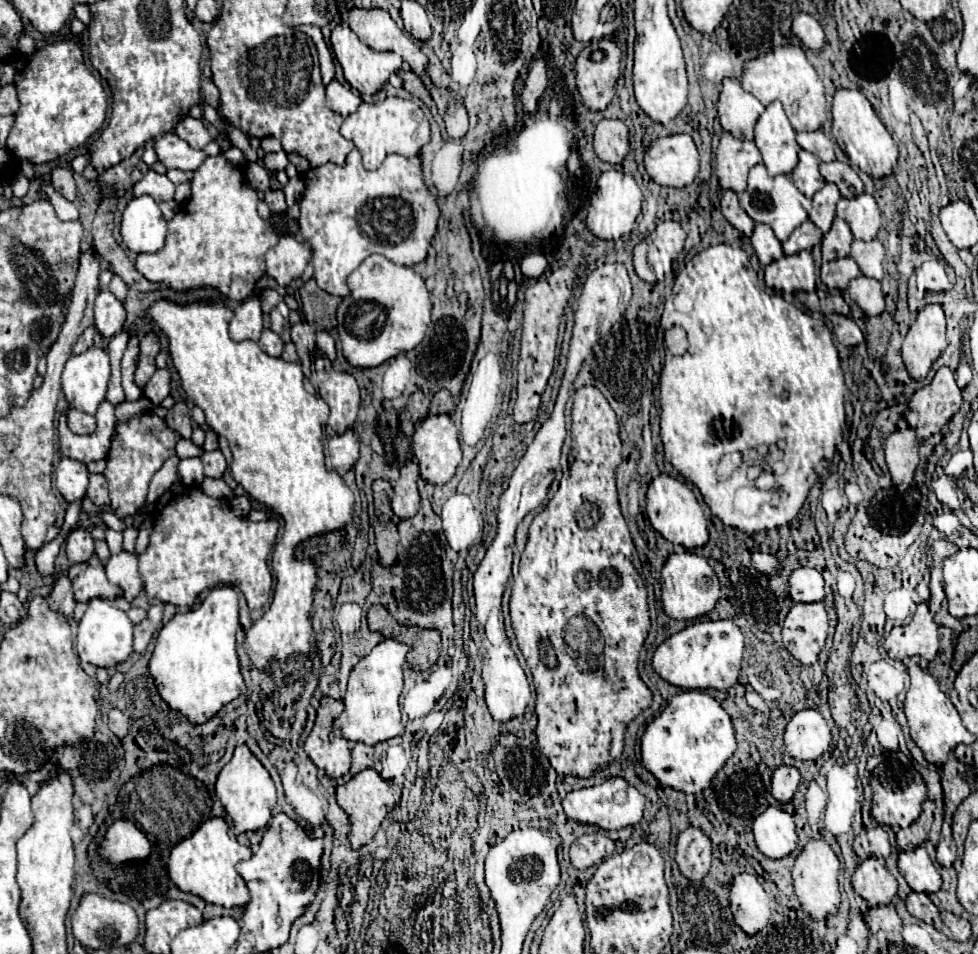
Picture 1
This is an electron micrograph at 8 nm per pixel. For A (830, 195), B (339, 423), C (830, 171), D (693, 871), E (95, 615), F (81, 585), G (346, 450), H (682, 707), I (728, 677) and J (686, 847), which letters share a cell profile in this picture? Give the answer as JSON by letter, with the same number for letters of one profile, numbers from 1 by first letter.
{"A":1,"B":2,"C":3,"D":4,"E":5,"F":6,"G":7,"H":8,"I":9,"J":4}

